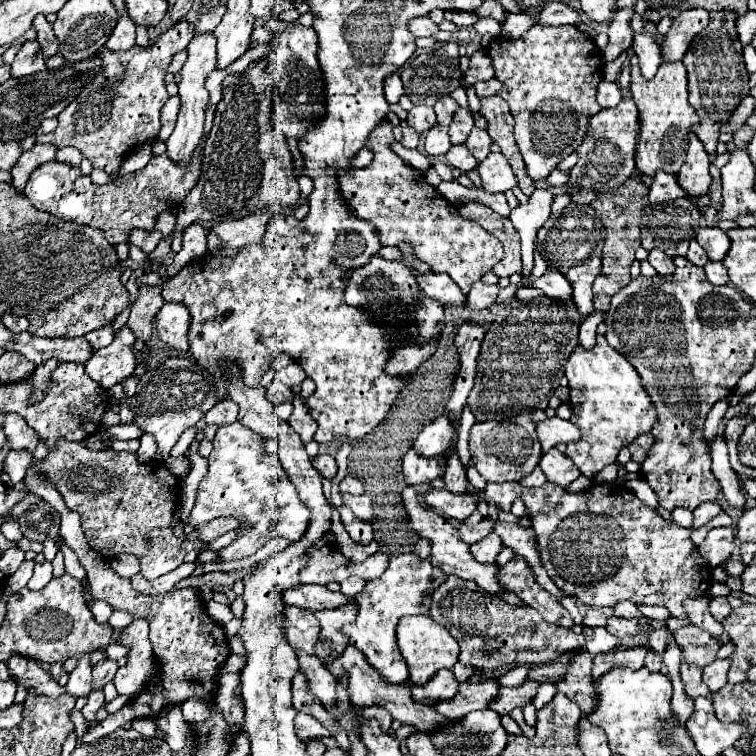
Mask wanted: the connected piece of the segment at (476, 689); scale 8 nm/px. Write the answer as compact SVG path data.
M488 680L480 684L464 682L460 684L460 690L454 698L436 704L436 712L440 712L446 718L462 718L472 710L486 710L498 698L500 688L502 686L496 680Z

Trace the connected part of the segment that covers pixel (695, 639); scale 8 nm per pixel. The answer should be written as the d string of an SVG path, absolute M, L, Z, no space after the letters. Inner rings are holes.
M694 624L680 628L674 634L674 638L676 638L676 644L684 650L682 662L696 664L696 666L703 668L706 664L716 660L720 640L710 638L710 634L706 634L700 628L694 628Z

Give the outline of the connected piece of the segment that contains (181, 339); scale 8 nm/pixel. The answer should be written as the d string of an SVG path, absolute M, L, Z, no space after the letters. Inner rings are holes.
M164 304L156 314L156 330L160 334L160 340L180 354L186 354L190 350L188 328L190 316L184 304Z

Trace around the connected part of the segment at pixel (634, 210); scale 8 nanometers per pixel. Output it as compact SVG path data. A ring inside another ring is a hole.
M630 178L624 186L620 186L616 192L602 194L592 202L592 208L598 210L598 218L604 224L606 230L606 242L604 242L604 254L602 254L602 272L594 280L592 292L594 292L594 308L600 312L606 312L610 306L610 298L630 282L630 264L634 262L634 252L640 246L640 212L648 204L646 200L648 186L638 178Z

